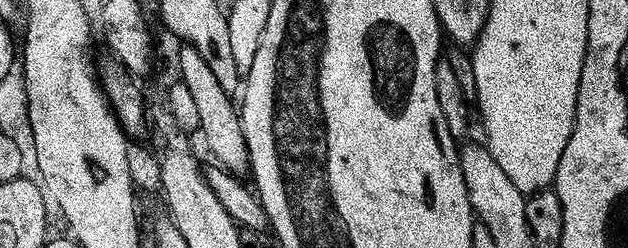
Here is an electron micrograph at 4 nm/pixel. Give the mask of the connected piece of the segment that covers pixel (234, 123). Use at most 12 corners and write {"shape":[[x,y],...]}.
{"shape":[[189,44],[177,52],[179,80],[220,167],[251,170],[241,117],[230,93]]}

